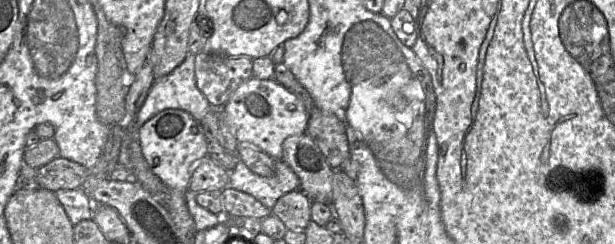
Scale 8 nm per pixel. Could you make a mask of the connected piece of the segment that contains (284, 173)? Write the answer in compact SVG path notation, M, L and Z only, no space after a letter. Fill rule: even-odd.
M239 159L232 172L227 188L245 192L269 209L283 195L300 189L300 181L295 172L283 161L275 161L275 173L271 177L263 177L253 173Z

